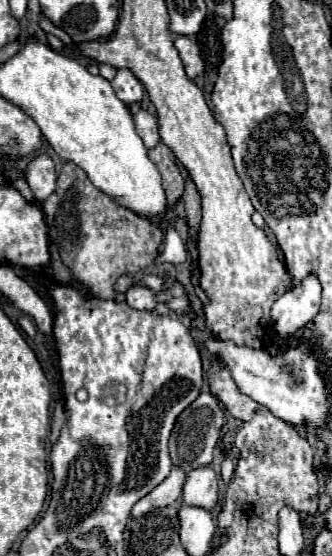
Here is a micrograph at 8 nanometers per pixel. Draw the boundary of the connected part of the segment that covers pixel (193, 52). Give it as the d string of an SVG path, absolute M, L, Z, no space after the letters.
M177 35L175 37L175 47L179 51L179 57L185 65L185 73L189 79L195 79L199 77L203 71L205 71L205 65L203 65L203 59L201 59L201 51L199 51L199 45L185 37L185 35Z

